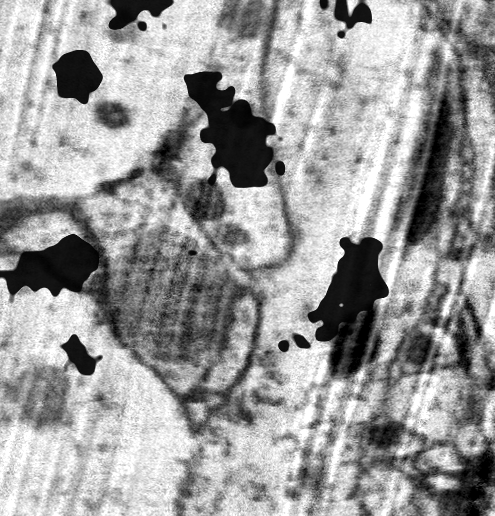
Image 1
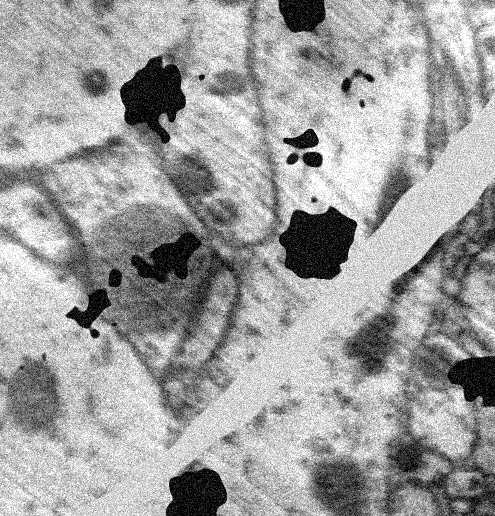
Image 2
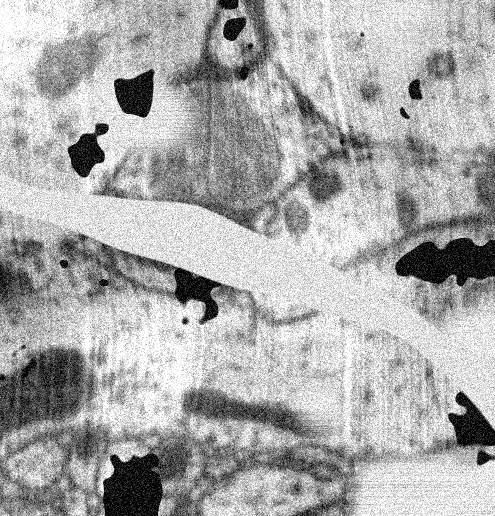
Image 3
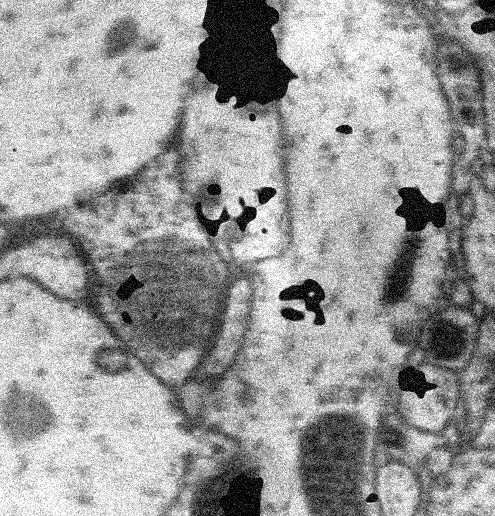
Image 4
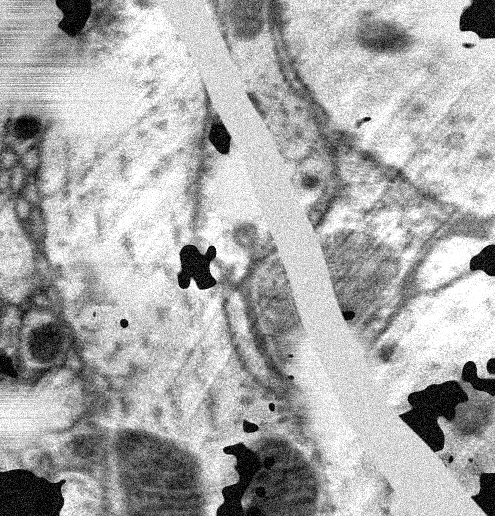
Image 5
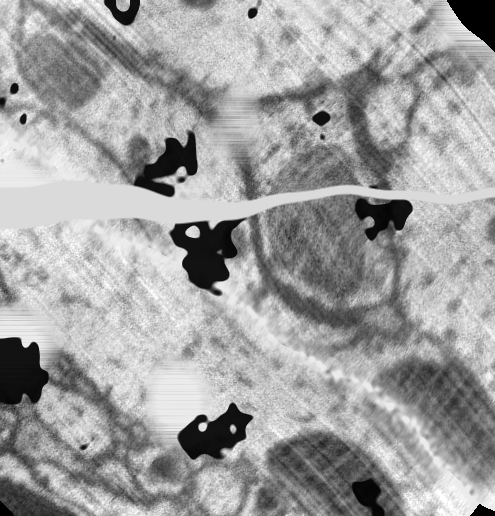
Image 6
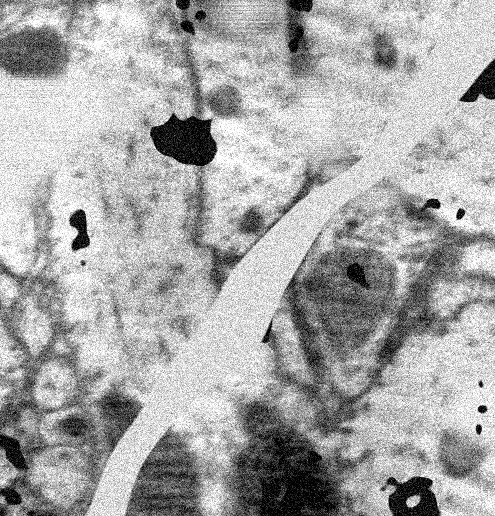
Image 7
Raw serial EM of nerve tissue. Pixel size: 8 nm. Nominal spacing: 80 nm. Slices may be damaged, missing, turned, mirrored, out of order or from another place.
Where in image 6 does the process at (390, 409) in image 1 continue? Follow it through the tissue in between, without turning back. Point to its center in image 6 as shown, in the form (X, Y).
(218, 490)

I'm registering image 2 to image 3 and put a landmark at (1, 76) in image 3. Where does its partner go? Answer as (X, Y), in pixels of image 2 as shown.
(27, 469)

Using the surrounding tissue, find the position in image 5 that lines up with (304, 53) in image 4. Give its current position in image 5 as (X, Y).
(189, 71)

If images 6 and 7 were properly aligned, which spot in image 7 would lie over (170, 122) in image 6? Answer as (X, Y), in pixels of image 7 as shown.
(281, 110)

